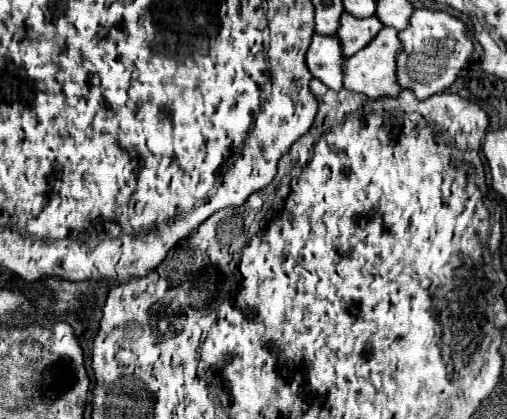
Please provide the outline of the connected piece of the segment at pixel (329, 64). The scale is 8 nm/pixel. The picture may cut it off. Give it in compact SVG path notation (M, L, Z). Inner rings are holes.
M313 35L307 51L307 67L315 79L333 91L341 91L341 45L333 35Z

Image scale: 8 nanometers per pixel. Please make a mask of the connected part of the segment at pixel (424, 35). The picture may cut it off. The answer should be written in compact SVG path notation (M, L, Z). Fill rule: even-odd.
M417 9L409 19L409 27L399 33L399 41L401 53L397 55L397 83L401 83L401 89L411 89L417 99L427 99L445 91L473 53L469 29L445 11Z

